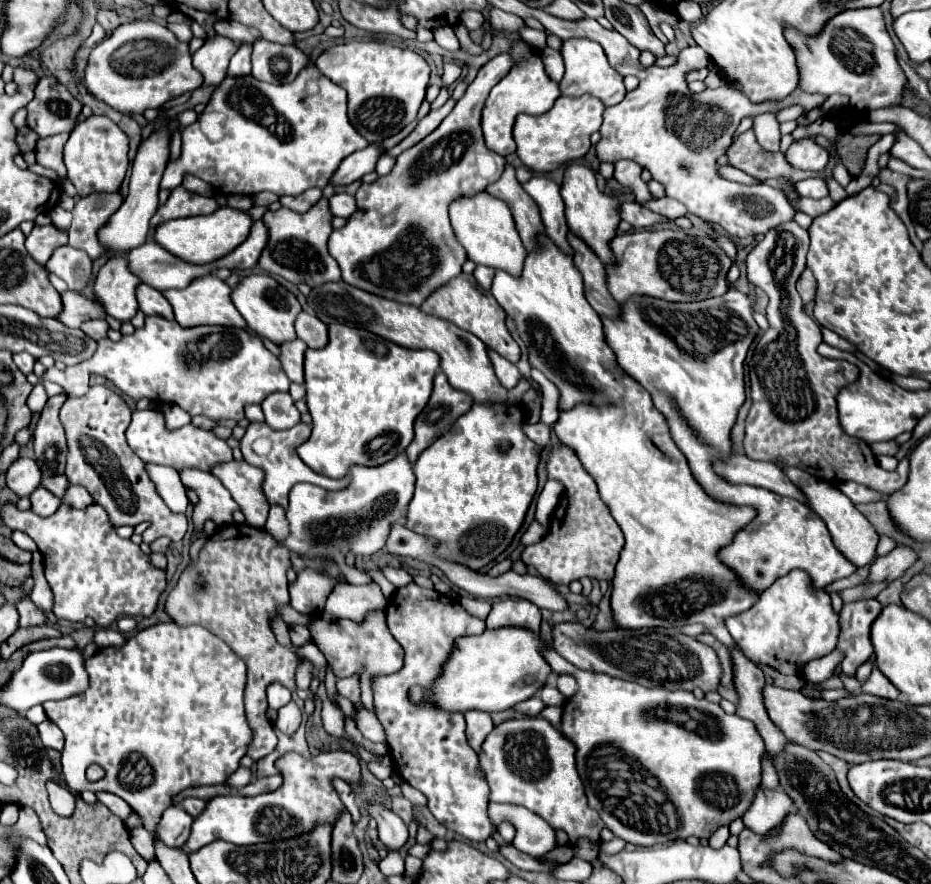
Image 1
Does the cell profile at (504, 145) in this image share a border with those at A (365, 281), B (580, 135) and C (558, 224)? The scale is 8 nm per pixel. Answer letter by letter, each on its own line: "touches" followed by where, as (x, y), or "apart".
A: touches (482, 107)
B: touches (528, 114)
C: apart

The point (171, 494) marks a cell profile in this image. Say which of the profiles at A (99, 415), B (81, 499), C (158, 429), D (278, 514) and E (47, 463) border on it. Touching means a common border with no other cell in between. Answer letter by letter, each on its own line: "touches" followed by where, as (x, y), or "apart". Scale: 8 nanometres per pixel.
A: touches (159, 494)
B: apart
C: touches (164, 464)
D: apart
E: apart

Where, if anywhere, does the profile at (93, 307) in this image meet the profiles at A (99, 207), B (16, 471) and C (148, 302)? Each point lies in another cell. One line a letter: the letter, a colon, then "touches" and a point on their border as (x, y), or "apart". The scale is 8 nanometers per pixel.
A: apart
B: apart
C: apart

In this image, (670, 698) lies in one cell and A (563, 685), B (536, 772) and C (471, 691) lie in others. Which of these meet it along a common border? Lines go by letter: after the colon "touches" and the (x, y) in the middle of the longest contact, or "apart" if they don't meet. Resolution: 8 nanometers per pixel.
A: touches (576, 689)
B: touches (580, 777)
C: touches (545, 656)

